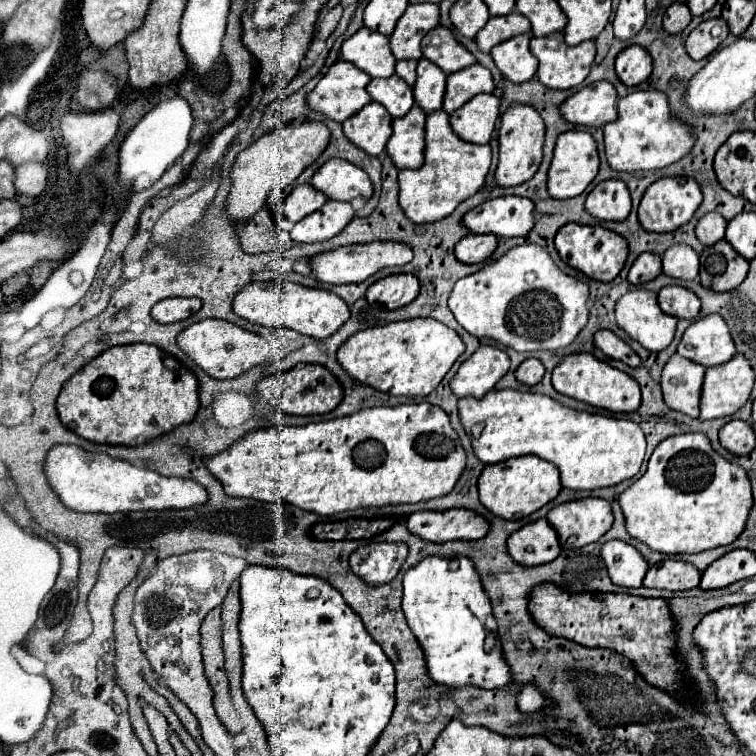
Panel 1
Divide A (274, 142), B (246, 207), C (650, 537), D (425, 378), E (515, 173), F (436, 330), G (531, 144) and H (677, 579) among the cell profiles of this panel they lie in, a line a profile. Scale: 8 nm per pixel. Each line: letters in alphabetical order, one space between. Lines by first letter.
A B
C
D F
E G
H

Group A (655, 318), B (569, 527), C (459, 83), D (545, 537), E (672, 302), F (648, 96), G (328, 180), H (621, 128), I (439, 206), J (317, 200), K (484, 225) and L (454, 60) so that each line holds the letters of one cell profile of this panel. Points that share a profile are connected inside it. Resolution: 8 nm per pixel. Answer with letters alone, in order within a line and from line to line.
A
B
C
D
E
F H
G
I
J
K
L

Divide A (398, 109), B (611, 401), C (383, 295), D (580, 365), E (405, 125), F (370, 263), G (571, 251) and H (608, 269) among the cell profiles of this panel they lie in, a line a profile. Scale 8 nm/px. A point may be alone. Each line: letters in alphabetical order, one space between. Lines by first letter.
A
B D
C
E
F
G H

